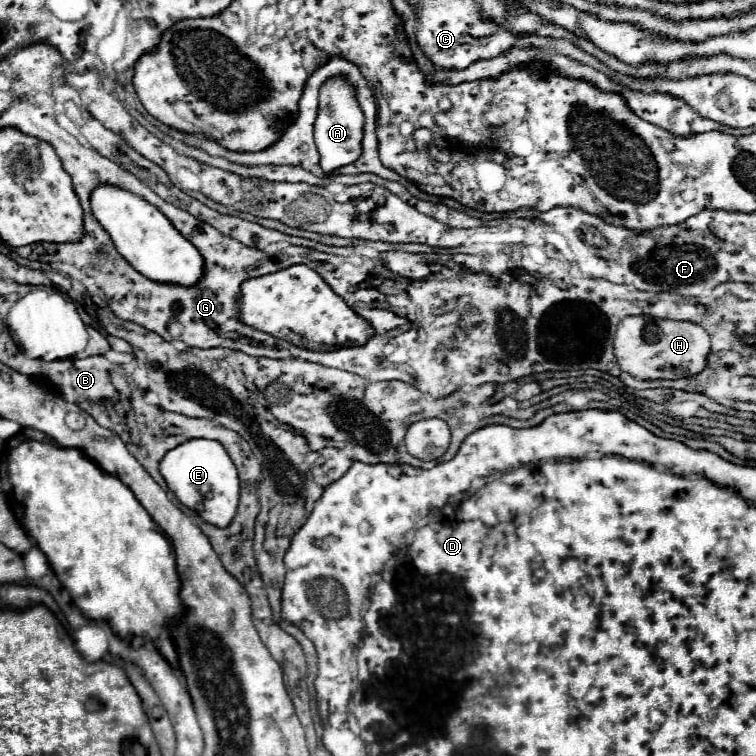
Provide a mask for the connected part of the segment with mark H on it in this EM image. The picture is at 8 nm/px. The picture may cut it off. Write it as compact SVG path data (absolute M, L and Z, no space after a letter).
M625 317L613 342L619 367L637 379L683 379L697 375L707 365L709 335L701 325L651 317Z

